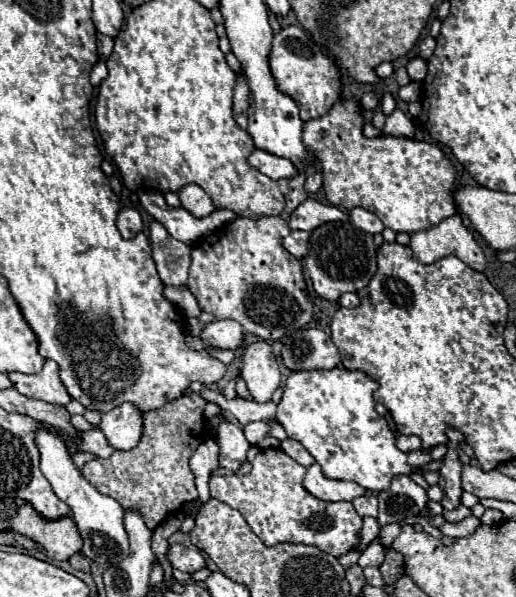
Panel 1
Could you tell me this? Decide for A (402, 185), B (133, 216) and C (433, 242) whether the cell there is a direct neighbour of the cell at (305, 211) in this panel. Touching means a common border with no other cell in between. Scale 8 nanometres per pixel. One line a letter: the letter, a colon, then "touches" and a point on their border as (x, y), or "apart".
A: touches (337, 206)
B: apart
C: apart

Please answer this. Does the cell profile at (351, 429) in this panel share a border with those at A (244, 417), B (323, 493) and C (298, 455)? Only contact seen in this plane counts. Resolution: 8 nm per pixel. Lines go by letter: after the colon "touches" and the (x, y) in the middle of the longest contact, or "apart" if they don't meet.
A: touches (276, 412)
B: touches (338, 479)
C: touches (303, 446)

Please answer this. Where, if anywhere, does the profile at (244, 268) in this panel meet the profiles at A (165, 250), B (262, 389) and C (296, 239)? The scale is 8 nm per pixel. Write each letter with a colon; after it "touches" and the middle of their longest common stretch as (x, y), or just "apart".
A: touches (189, 267)
B: touches (262, 339)
C: touches (286, 249)

